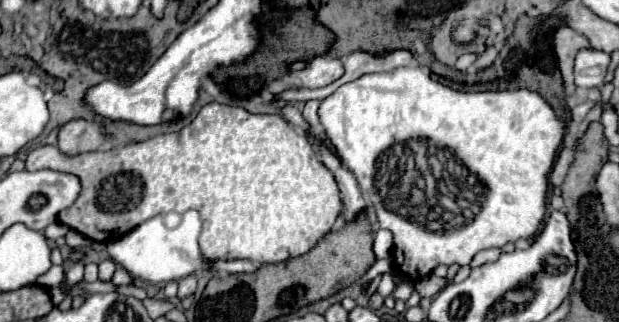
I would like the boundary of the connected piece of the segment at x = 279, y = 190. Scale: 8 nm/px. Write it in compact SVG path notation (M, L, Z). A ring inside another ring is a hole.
M212 102L212 104L206 104L198 116L188 124L184 126L180 132L172 132L172 134L162 134L162 136L154 136L154 138L148 138L144 142L138 142L138 144L128 144L124 148L118 148L118 150L110 150L110 152L88 152L88 154L80 154L76 158L66 158L58 152L56 146L40 146L36 150L30 152L30 156L26 158L26 168L28 170L56 170L56 172L70 172L74 176L80 178L80 184L82 184L82 190L80 190L80 196L78 200L74 202L74 206L62 210L58 214L58 220L62 224L66 224L68 228L74 228L78 230L80 234L84 234L86 238L94 240L94 242L112 242L112 240L120 240L126 232L130 232L132 228L136 228L138 224L146 222L148 218L160 214L160 212L170 212L170 210L176 210L176 212L184 212L188 208L194 208L200 212L200 218L202 218L202 232L200 232L200 250L206 258L212 258L212 260L236 260L236 258L246 258L246 260L252 260L256 264L278 264L278 262L284 262L284 260L290 260L290 258L296 258L296 256L302 256L306 254L308 250L312 250L320 238L324 238L330 228L334 226L340 210L342 210L342 200L340 200L340 190L338 190L338 184L334 180L334 176L330 176L330 170L318 160L316 156L316 162L314 162L314 148L312 148L312 142L308 140L308 136L304 134L298 134L282 116L266 116L266 114L250 114L246 112L244 108L234 108L234 106L224 106L224 104L218 104L218 102Z

